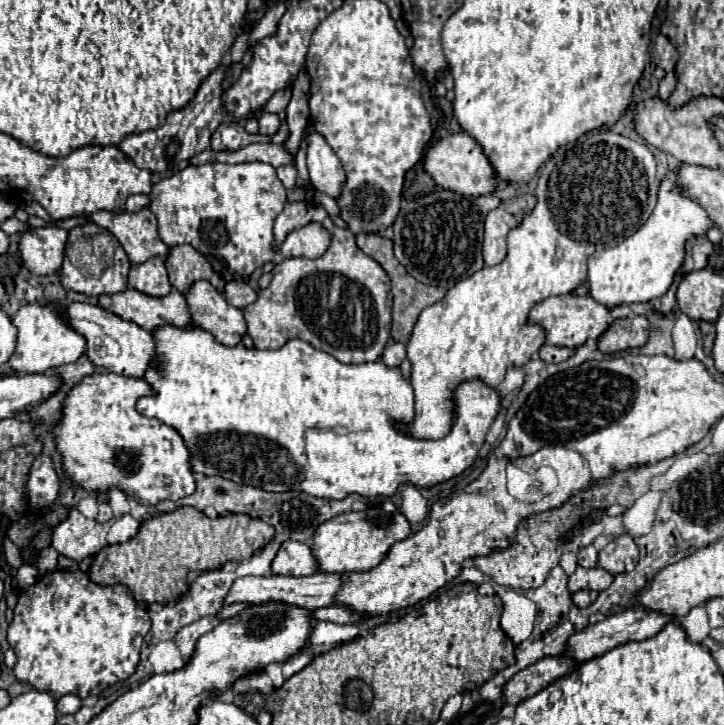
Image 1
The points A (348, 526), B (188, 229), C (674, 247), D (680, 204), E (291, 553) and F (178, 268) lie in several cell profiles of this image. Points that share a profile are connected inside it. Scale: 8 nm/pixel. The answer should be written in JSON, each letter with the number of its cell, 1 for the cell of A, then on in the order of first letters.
{"A":1,"B":2,"C":3,"D":3,"E":4,"F":5}

